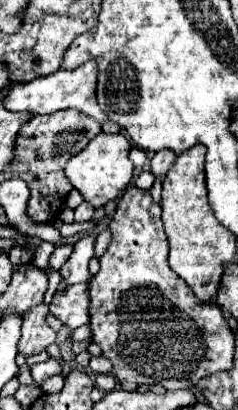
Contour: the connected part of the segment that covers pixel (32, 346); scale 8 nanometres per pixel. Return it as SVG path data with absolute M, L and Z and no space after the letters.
M43 303L37 309L33 309L33 313L25 315L23 331L21 331L21 339L19 339L19 347L17 347L17 351L23 357L41 353L51 343L55 343L55 331L45 323L47 311L49 311L49 307Z

